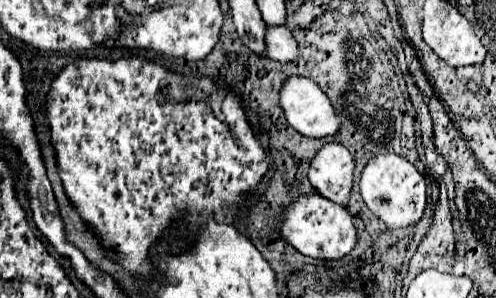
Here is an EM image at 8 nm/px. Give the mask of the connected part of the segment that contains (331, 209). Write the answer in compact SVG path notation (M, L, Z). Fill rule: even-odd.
M318 192L298 196L298 200L282 212L280 234L286 238L300 254L316 258L316 260L340 260L348 256L356 248L356 228L352 224L352 216L344 206L336 206L334 202L324 200Z

